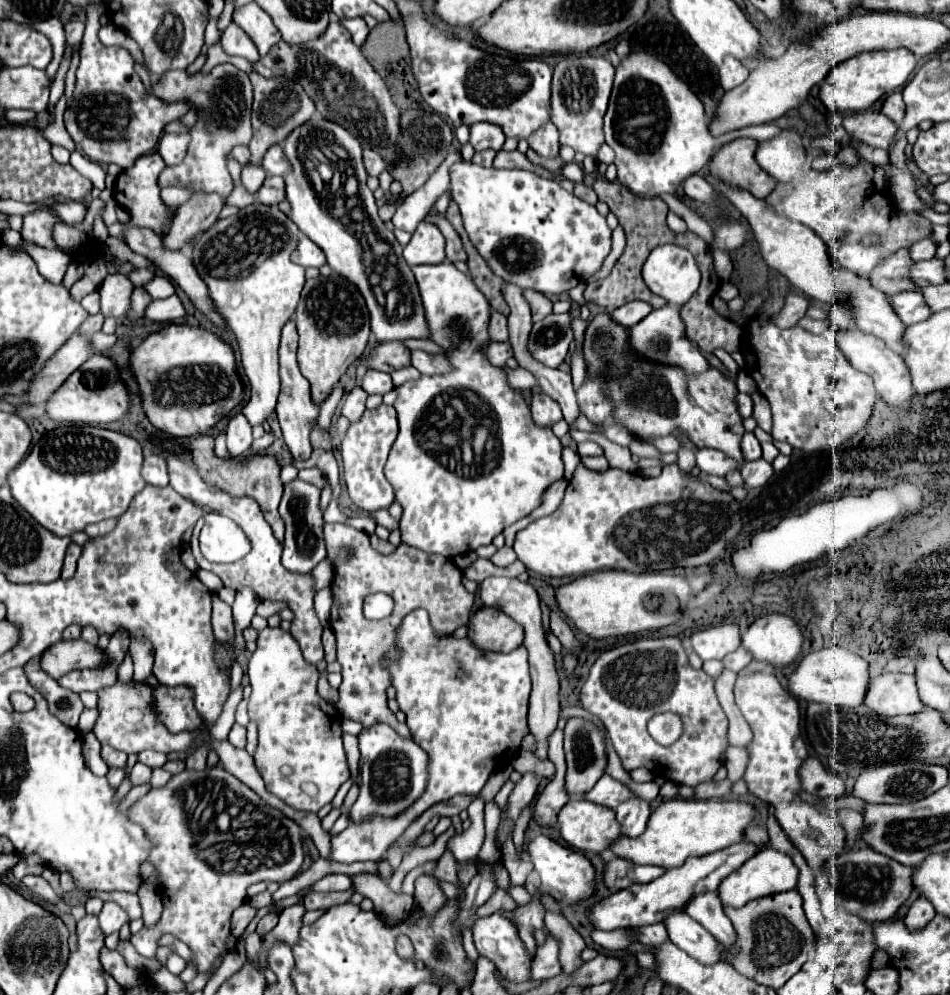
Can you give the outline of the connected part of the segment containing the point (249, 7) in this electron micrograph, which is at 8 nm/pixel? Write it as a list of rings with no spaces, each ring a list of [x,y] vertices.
[[[250,2],[244,8],[236,10],[234,22],[252,38],[260,56],[266,56],[266,52],[270,52],[270,48],[282,40],[270,16],[256,2]]]

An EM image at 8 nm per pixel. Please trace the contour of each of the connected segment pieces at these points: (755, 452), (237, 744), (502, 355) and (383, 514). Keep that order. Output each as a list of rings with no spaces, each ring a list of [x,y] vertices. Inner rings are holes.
[[[746,432],[746,434],[742,436],[740,448],[742,448],[742,456],[744,456],[744,460],[758,460],[758,458],[762,458],[760,442],[758,442],[758,438],[756,438],[752,432]]]
[[[234,724],[228,736],[228,742],[234,744],[234,748],[244,748],[246,746],[246,728],[240,724]]]
[[[490,342],[490,344],[486,346],[486,358],[488,358],[490,364],[494,364],[494,366],[504,366],[510,356],[512,356],[512,346],[510,346],[510,342],[502,342],[502,344]]]
[[[378,510],[378,512],[374,512],[372,514],[374,516],[374,520],[376,520],[376,524],[382,524],[388,532],[394,532],[394,530],[400,530],[398,528],[398,522],[388,514],[388,510]]]

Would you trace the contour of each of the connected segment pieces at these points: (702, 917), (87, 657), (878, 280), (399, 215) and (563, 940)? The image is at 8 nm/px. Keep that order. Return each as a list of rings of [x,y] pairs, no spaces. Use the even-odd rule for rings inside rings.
[[[704,892],[690,900],[690,904],[686,906],[686,914],[700,922],[722,944],[726,952],[736,946],[736,930],[730,918],[724,914],[722,902],[716,892]]]
[[[60,640],[58,644],[52,644],[42,656],[40,656],[40,668],[42,672],[50,674],[50,678],[58,680],[70,670],[84,670],[84,668],[96,668],[102,666],[106,660],[106,654],[100,652],[96,646],[86,644],[84,640]]]
[[[900,248],[870,274],[870,282],[874,288],[880,288],[888,296],[894,296],[904,290],[920,290],[910,280],[910,274],[908,274],[912,264],[914,264],[914,260],[910,258],[910,250]]]
[[[452,152],[422,188],[418,188],[416,192],[406,196],[406,200],[398,206],[396,214],[392,216],[392,222],[396,228],[406,230],[410,234],[416,230],[416,226],[426,218],[426,212],[430,212],[434,200],[448,190],[448,186],[450,186],[450,164],[454,164],[458,160],[462,160],[462,154]]]
[[[546,912],[546,928],[560,940],[560,964],[564,974],[574,974],[584,964],[580,958],[586,948],[584,938],[562,914]]]

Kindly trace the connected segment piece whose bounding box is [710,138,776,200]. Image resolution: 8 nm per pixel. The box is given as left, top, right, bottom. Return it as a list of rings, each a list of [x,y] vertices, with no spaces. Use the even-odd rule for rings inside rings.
[[[736,138],[724,144],[710,160],[710,174],[726,180],[726,184],[738,184],[738,188],[746,188],[762,200],[774,190],[776,182],[756,164],[756,146],[758,142],[752,138]]]

